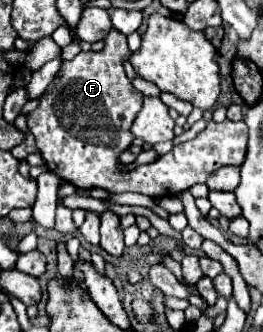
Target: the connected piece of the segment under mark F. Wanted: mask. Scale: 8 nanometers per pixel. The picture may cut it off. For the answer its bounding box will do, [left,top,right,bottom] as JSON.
[27,31,247,197]

